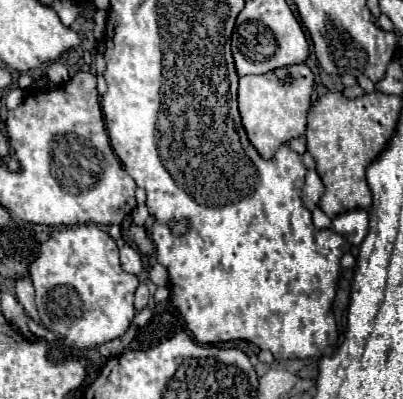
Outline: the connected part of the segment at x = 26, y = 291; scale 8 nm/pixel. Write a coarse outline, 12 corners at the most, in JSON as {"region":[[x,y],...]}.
{"region":[[26,276],[16,278],[16,296],[38,322],[34,286]]}

